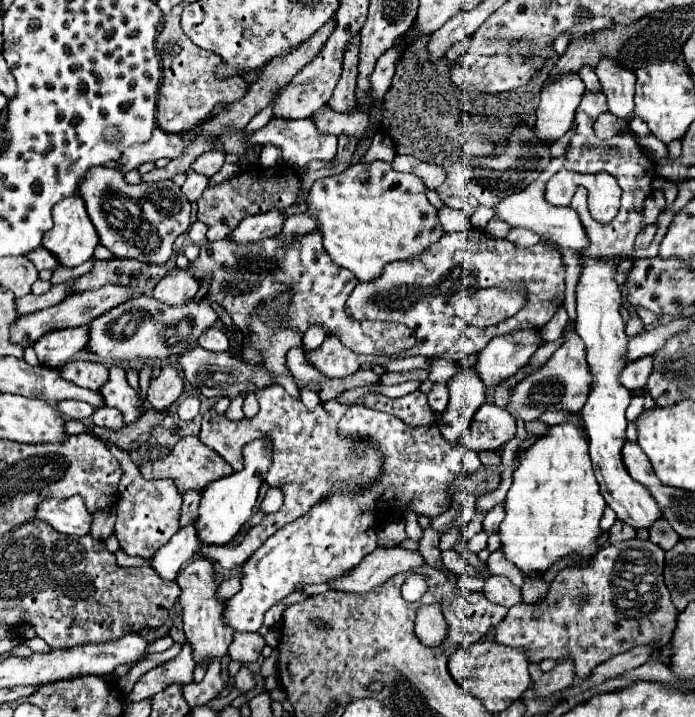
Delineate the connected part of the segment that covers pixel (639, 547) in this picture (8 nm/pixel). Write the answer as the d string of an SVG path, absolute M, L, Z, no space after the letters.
M637 538L599 550L589 566L557 572L551 590L539 602L509 608L505 620L495 628L493 640L525 650L533 664L547 658L569 658L579 678L587 678L595 666L635 646L655 642L657 648L665 648L679 612L663 582L663 554L659 546Z

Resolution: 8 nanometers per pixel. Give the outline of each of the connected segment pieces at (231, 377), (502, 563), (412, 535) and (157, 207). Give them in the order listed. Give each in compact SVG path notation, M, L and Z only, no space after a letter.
M187 350L179 356L177 368L179 368L181 376L185 378L185 382L189 382L193 388L197 388L203 396L207 396L207 398L223 398L223 396L233 398L237 392L247 388L251 374L255 374L263 366L251 368L247 362L235 360L229 352L213 354L213 352L207 352L207 350Z
M499 550L489 556L487 566L489 566L489 572L491 572L491 574L503 574L503 576L507 576L517 588L523 586L523 574L521 574L511 562L507 562L505 556L503 556Z
M409 512L404 519L405 532L409 539L420 541L423 535L423 529L418 523L418 516L414 512Z
M95 166L85 174L85 182L79 186L79 194L85 202L89 220L93 222L101 244L115 258L135 258L147 264L165 264L173 254L173 242L179 234L189 230L191 204L171 180L161 180L155 184L125 184L121 172L113 168Z

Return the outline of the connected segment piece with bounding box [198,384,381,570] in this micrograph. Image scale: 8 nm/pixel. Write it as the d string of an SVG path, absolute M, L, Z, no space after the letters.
M279 384L261 390L257 394L261 410L253 418L229 420L225 414L217 414L209 408L201 420L199 440L215 450L231 468L237 472L243 466L243 446L255 438L269 438L273 444L271 466L265 474L265 482L271 488L281 488L283 506L279 512L265 516L259 526L253 526L239 546L205 546L202 545L198 555L217 560L227 570L241 568L251 554L279 528L285 524L305 516L325 494L329 494L329 486L335 482L347 482L347 486L369 486L369 478L377 478L381 472L381 458L377 458L377 450L373 446L363 446L365 442L345 442L341 434L337 434L337 426L341 416L351 404L343 404L337 398L319 404L313 410L307 410L301 400L291 398Z

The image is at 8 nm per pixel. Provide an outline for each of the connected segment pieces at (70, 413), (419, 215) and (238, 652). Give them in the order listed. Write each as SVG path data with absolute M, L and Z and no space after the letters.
M63 400L57 404L57 408L65 418L75 418L75 420L85 420L95 412L93 406L79 400Z
M363 162L349 166L343 174L321 178L309 192L307 210L315 214L317 228L323 232L323 246L337 266L347 268L361 282L379 278L383 268L397 260L413 260L435 244L445 232L437 218L437 208L427 200L427 186L413 174L395 172L387 162Z
M235 632L233 642L229 646L229 656L231 656L231 660L239 660L243 664L249 664L249 662L255 662L259 658L263 646L265 646L265 640L261 634Z

